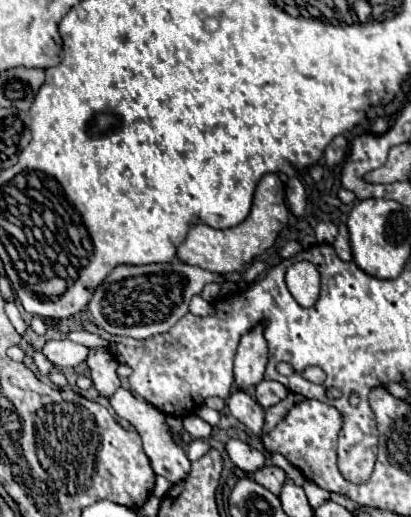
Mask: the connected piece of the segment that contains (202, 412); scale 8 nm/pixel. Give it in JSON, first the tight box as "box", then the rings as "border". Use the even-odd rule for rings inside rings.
{"box":[197,406,219,426],"border":[[[201,406],[199,410],[197,410],[197,416],[201,416],[205,422],[209,422],[211,426],[217,426],[219,424],[219,412],[217,410],[211,410],[209,406]]]}

